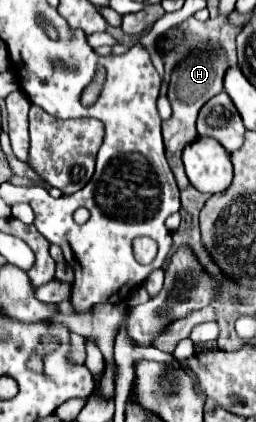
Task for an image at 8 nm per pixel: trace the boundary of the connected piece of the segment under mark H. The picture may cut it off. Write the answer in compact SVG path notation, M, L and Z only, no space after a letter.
M212 46L210 50L192 50L174 70L172 70L172 78L168 84L168 98L172 104L172 116L162 124L162 134L164 134L164 146L166 146L166 158L168 164L176 176L178 188L186 188L190 182L186 178L184 172L184 164L182 164L182 150L186 144L194 142L198 138L196 134L196 116L200 112L200 108L204 106L204 102L208 102L212 96L222 92L222 80L228 68L228 60L226 60L226 52L220 46Z

